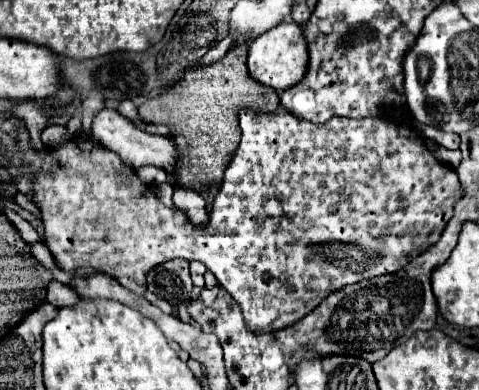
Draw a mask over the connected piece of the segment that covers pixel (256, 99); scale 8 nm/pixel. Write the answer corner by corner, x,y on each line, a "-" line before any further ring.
238,42
226,52
222,60
208,66
200,64
188,68
172,88
162,90
140,106
140,118
144,122
166,124
172,128
172,140
180,152
178,168
174,172
176,186
206,192
206,188
220,184
224,170
240,142
238,112
242,108
272,112
280,106
278,92
256,82
248,74
246,58
248,42

